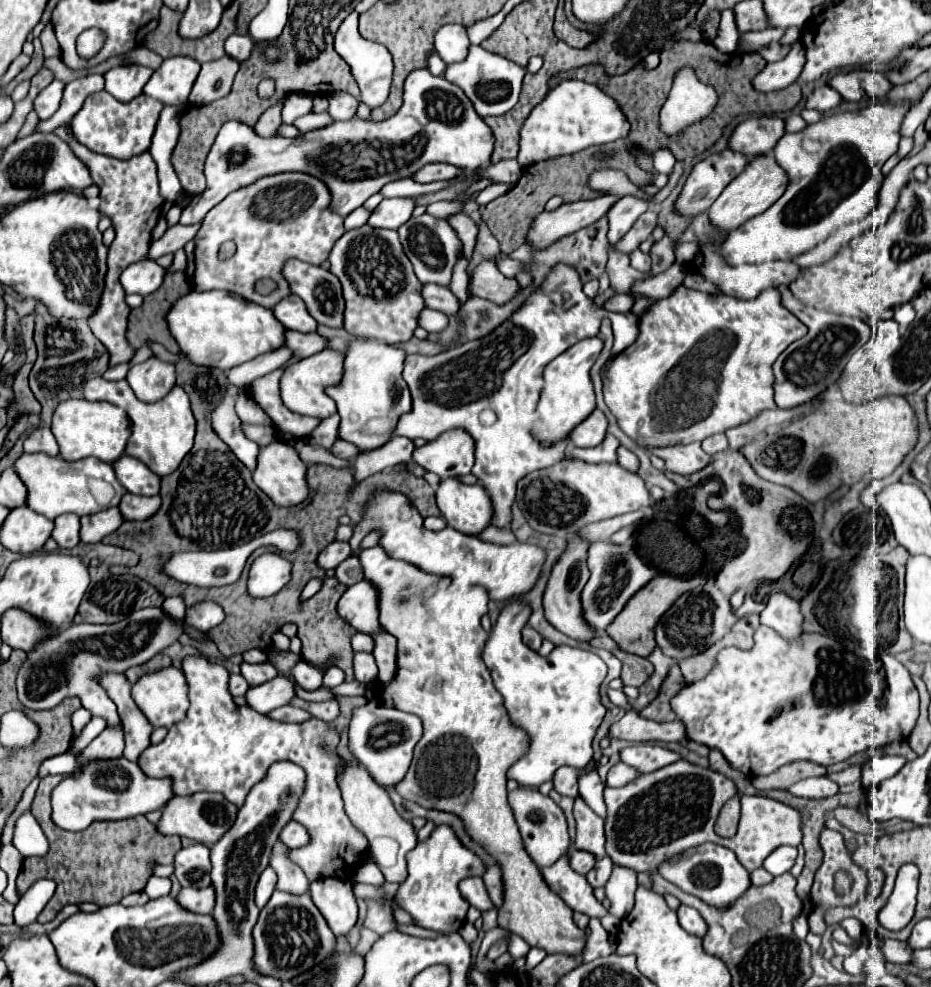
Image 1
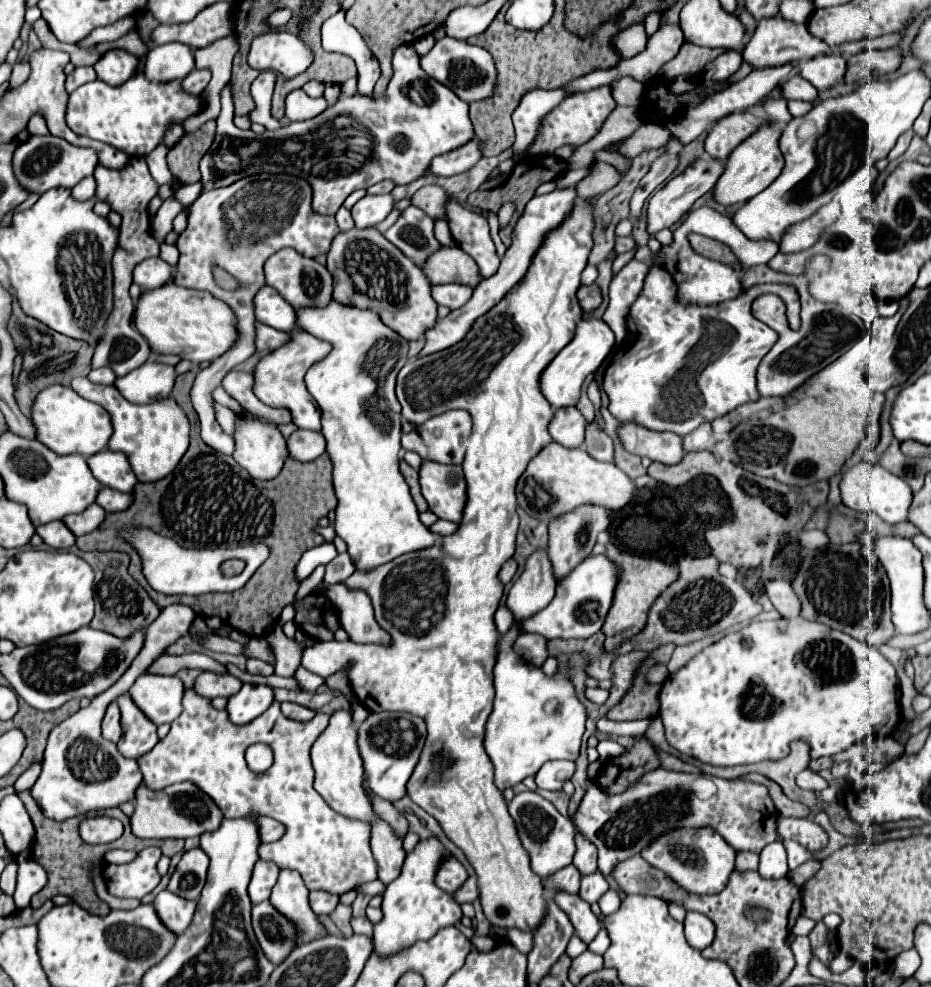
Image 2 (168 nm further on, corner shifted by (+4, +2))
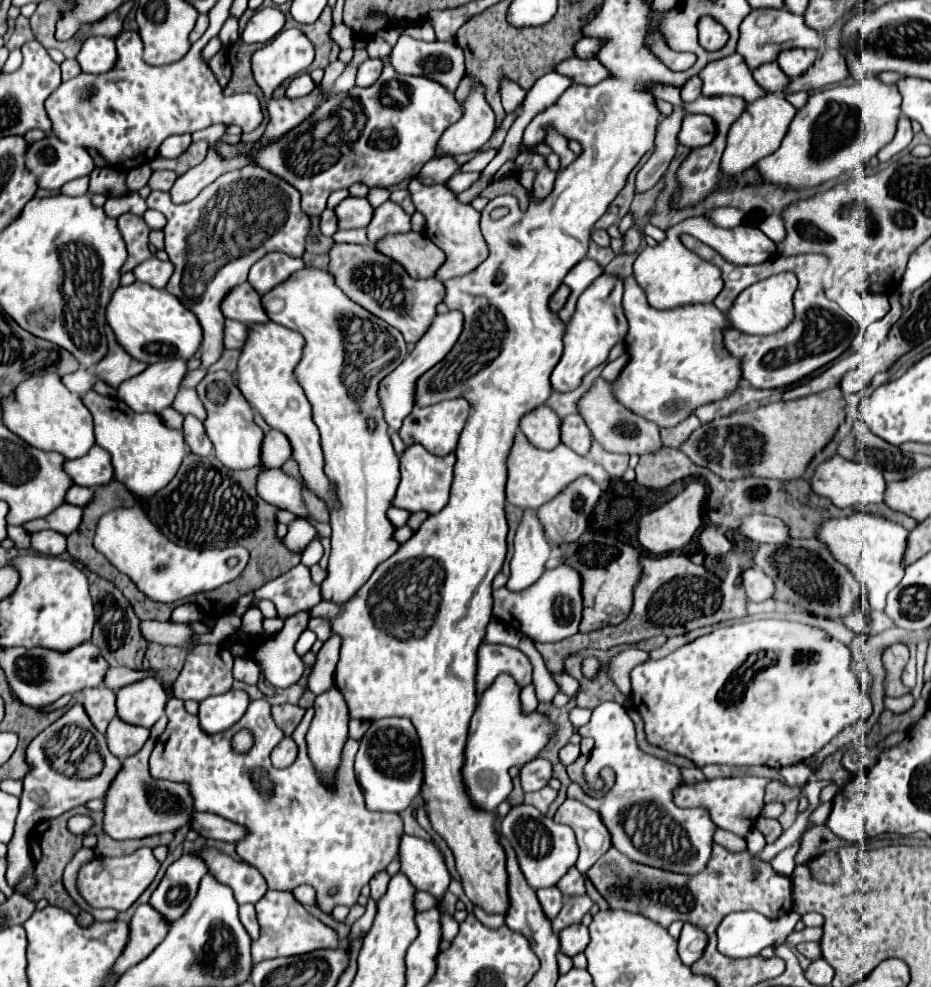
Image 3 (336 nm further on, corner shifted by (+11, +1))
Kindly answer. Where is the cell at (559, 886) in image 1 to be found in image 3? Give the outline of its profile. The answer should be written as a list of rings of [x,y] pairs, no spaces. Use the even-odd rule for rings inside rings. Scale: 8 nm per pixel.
[[[574,923],[574,925],[568,925],[560,931],[560,951],[574,957],[576,953],[584,951],[586,945],[590,941],[590,935],[588,935],[588,927],[582,925],[582,923]]]

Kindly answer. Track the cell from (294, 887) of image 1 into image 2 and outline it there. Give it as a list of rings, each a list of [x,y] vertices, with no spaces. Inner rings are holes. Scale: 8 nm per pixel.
[[[281,870],[279,880],[269,898],[273,908],[285,914],[285,918],[291,920],[291,924],[295,926],[297,946],[327,934],[325,928],[319,924],[317,916],[313,914],[313,910],[309,908],[307,896],[309,896],[309,890],[305,888],[299,874],[293,870]]]

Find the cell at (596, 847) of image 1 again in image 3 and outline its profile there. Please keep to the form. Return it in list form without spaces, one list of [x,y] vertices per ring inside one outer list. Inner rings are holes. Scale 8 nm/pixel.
[[[574,867],[568,869],[568,873],[562,877],[562,881],[558,881],[558,889],[562,889],[564,897],[572,897],[572,895],[582,895],[586,891],[586,879],[584,875]]]

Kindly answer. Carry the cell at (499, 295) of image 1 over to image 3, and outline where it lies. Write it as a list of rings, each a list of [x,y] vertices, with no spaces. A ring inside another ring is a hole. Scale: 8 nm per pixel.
[[[414,231],[404,235],[384,237],[380,243],[376,243],[376,247],[378,251],[398,261],[414,279],[436,277],[436,271],[446,261],[442,249],[438,249],[426,235]]]

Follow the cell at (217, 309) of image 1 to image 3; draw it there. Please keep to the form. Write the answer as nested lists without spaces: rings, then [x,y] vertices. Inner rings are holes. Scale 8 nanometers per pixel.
[[[140,281],[114,291],[110,307],[106,309],[106,319],[118,337],[118,343],[122,343],[134,359],[148,365],[164,359],[190,359],[202,345],[202,327],[198,317],[166,289],[154,289]]]

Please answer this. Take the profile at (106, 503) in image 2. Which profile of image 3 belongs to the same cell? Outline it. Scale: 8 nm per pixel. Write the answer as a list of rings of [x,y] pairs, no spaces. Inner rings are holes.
[[[80,485],[70,487],[70,493],[66,495],[66,501],[68,501],[68,503],[72,503],[72,505],[78,505],[78,507],[88,505],[92,499],[94,499],[94,489],[80,487]]]

